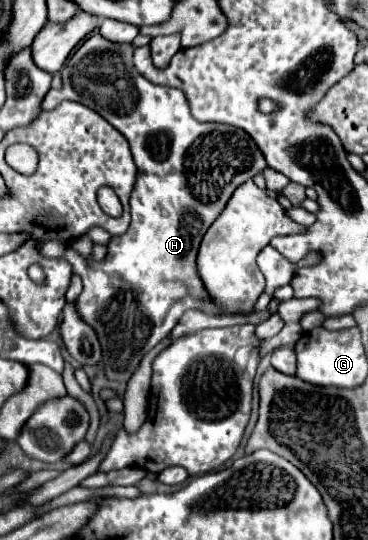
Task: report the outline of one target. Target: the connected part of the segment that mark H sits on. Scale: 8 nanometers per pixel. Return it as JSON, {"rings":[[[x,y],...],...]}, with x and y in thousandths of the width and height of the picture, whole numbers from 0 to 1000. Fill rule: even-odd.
{"rings":[[[269,56],[215,85],[215,93],[177,115],[166,130],[171,159],[155,170],[133,170],[117,189],[117,204],[149,200],[171,185],[220,189],[269,207],[302,233],[313,233],[356,267],[356,285],[372,304],[372,341],[356,359],[356,419],[329,437],[302,437],[291,452],[291,474],[280,481],[226,478],[215,467],[166,444],[128,444],[111,452],[111,474],[188,481],[198,504],[226,519],[226,541],[209,552],[209,574],[231,596],[253,600],[269,633],[280,641],[280,685],[296,704],[345,707],[372,685],[383,663],[438,626],[448,626],[481,600],[503,574],[552,574],[563,581],[595,581],[601,574],[568,559],[552,526],[530,500],[530,478],[552,433],[584,411],[611,385],[617,370],[649,341],[682,333],[720,315],[726,300],[693,259],[655,237],[622,230],[535,226],[519,215],[503,174],[481,163],[427,159],[389,144],[361,122],[361,81],[318,81],[285,74]]]}

